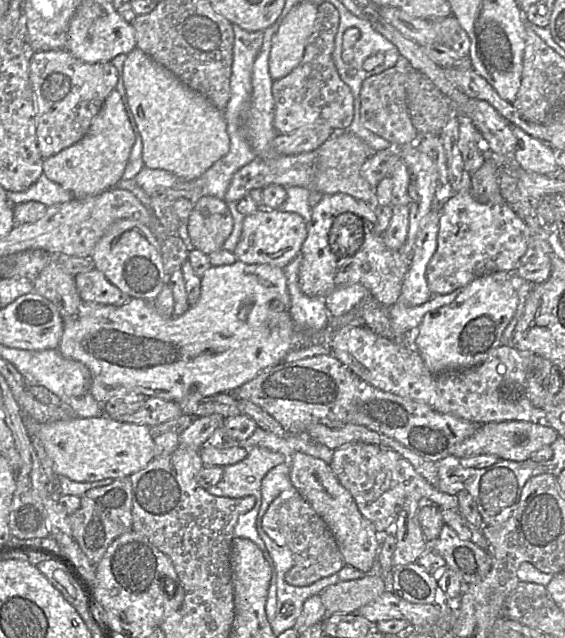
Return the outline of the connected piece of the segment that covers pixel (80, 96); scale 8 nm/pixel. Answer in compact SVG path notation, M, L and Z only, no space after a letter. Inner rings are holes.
M63 48L33 52L30 58L29 80L34 95L37 143L42 157L47 159L85 136L104 101L115 90L118 83L118 71L111 62L86 63Z

